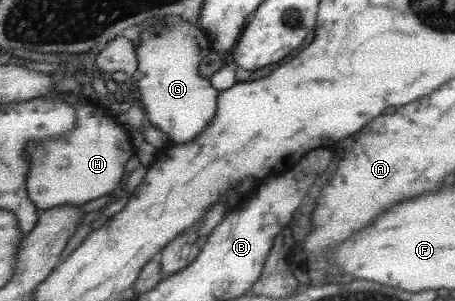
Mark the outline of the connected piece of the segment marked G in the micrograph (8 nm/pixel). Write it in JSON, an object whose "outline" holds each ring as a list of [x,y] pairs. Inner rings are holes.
{"outline":[[[170,16],[150,18],[153,27],[139,34],[135,44],[137,50],[137,71],[131,75],[140,94],[142,108],[151,126],[168,135],[170,144],[184,144],[204,132],[217,110],[216,92],[196,74],[202,56],[212,51],[204,32],[196,26],[192,28],[182,19]],[[158,19],[166,19],[170,25],[163,27]]]}

